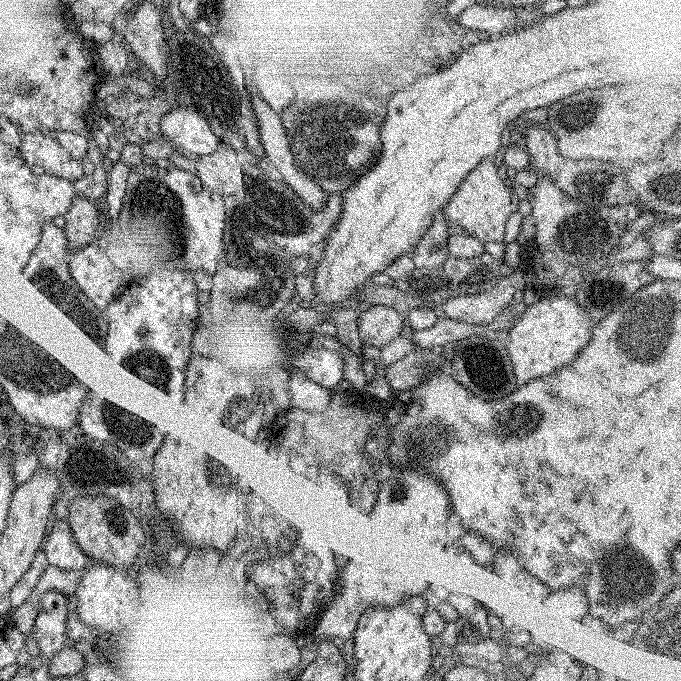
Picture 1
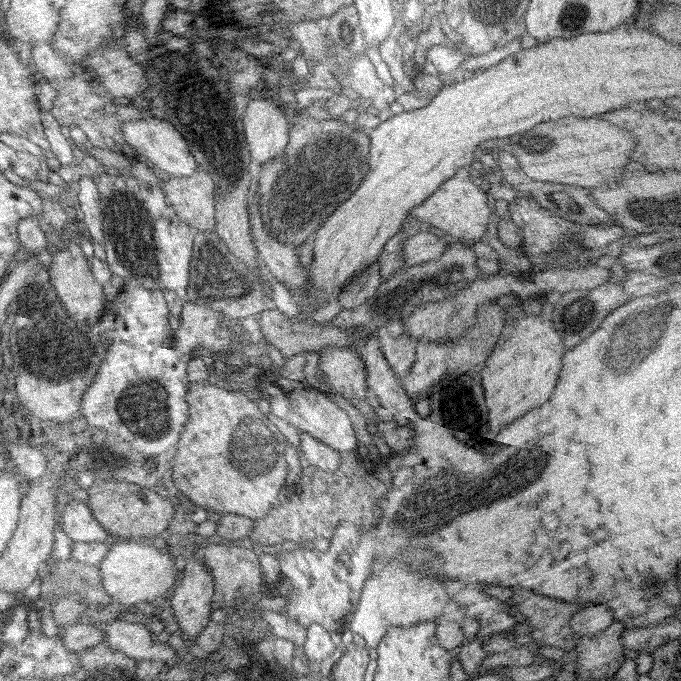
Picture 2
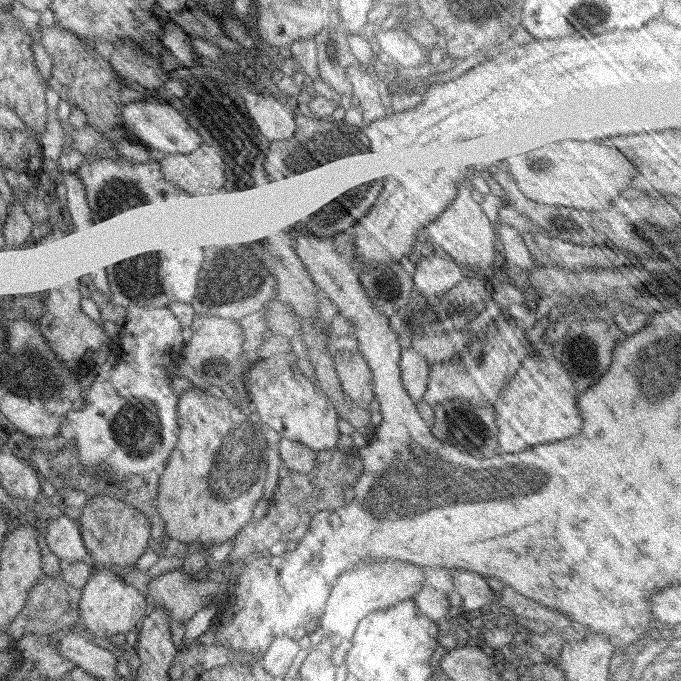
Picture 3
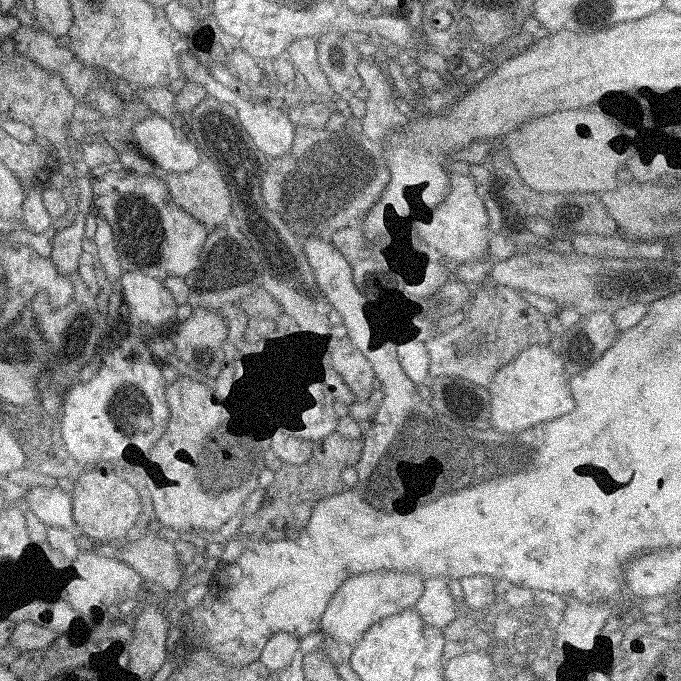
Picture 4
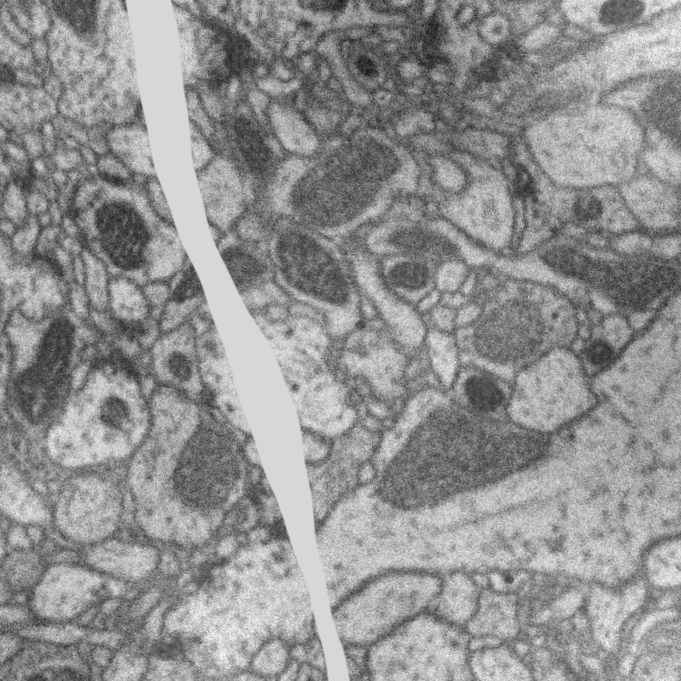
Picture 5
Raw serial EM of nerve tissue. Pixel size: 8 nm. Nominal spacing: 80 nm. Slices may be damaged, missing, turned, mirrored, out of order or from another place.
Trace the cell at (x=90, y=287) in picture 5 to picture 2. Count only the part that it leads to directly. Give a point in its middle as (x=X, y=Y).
(x=88, y=192)

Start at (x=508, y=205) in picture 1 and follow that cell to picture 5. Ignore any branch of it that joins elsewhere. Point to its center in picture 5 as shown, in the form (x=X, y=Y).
(x=486, y=214)

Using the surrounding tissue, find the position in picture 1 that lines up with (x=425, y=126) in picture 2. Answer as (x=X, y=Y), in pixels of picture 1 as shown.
(x=445, y=99)

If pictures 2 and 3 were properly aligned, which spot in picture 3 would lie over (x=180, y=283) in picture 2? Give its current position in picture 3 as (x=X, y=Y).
(x=191, y=290)

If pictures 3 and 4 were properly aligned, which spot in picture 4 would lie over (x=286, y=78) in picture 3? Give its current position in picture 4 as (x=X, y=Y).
(x=279, y=79)

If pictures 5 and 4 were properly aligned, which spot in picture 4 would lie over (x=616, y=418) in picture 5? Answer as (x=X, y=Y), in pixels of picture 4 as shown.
(x=587, y=425)

